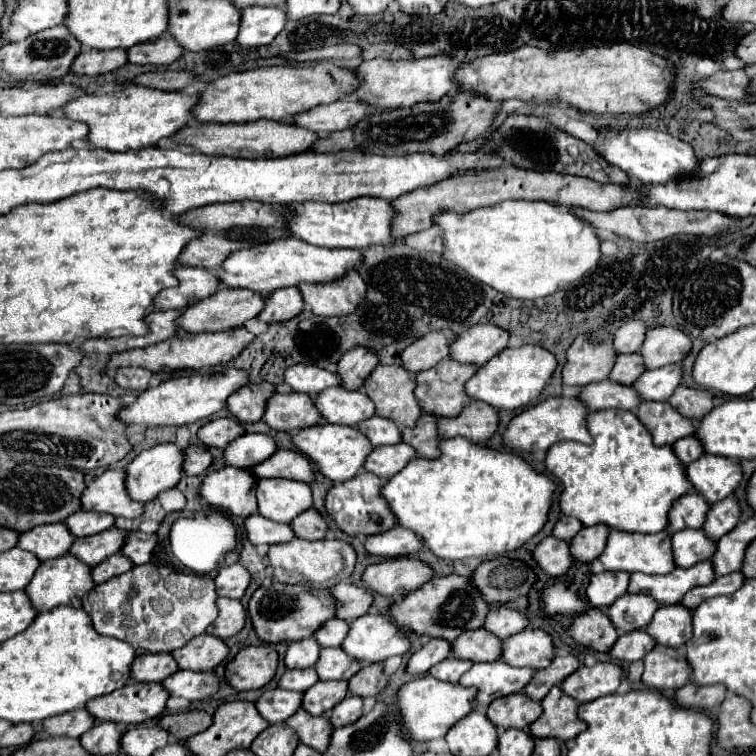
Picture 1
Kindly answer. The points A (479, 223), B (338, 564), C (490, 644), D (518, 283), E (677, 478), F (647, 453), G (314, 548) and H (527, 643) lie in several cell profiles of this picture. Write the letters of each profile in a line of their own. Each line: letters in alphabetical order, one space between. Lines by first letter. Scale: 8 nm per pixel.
A D
B G
C
E F
H

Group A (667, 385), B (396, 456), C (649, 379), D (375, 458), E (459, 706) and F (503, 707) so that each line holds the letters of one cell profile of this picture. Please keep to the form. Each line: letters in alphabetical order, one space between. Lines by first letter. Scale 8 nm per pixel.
A C
B D
E
F

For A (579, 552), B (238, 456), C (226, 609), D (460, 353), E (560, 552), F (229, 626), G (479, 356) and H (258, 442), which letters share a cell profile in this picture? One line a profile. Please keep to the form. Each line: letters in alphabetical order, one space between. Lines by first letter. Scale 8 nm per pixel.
A
B H
C F
D G
E

